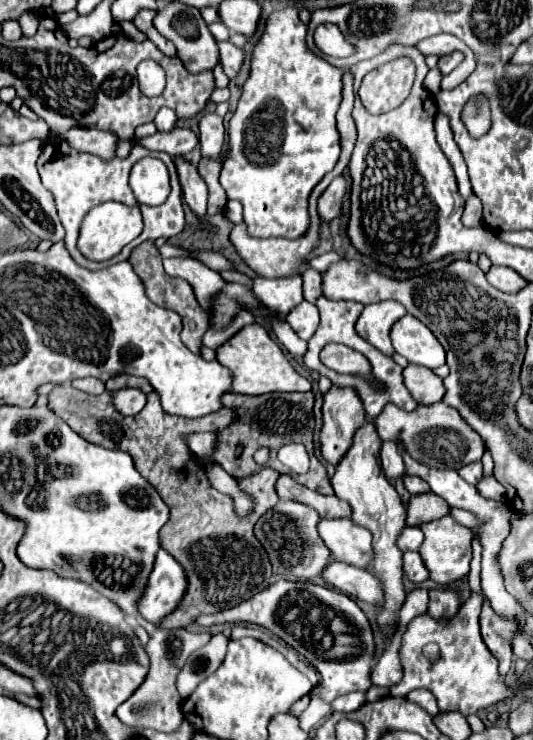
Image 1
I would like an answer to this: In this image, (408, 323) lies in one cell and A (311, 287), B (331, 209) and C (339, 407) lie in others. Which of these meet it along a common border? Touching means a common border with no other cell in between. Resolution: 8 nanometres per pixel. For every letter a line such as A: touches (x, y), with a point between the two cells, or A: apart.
A: apart
B: apart
C: apart

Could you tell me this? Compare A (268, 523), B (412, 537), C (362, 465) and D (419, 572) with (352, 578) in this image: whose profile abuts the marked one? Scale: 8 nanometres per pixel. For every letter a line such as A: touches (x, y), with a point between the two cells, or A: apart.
A: touches (326, 566)
B: apart
C: touches (380, 583)
D: apart

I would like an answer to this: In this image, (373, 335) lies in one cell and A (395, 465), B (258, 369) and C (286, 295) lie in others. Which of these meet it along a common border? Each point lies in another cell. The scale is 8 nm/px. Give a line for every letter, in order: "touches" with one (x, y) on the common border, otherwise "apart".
A: apart
B: apart
C: apart

